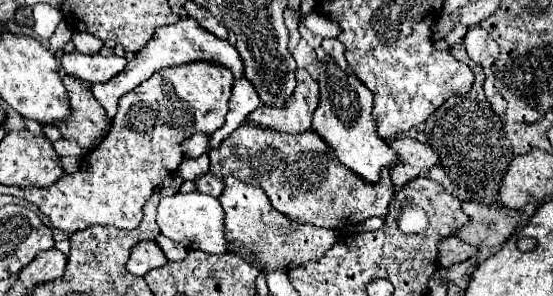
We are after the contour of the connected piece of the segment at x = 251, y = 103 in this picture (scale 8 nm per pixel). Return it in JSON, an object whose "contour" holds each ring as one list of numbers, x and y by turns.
{"contour":[[245,77,241,79,235,79,233,83,233,91,231,91,231,99,229,99,229,113,227,113,227,121,221,129,217,129,213,135,211,135,211,141,209,141,209,149,213,147,219,147,219,143,223,139,227,139,239,125,241,121,261,105,261,99,257,95,257,91,253,89,253,83,249,83]]}

